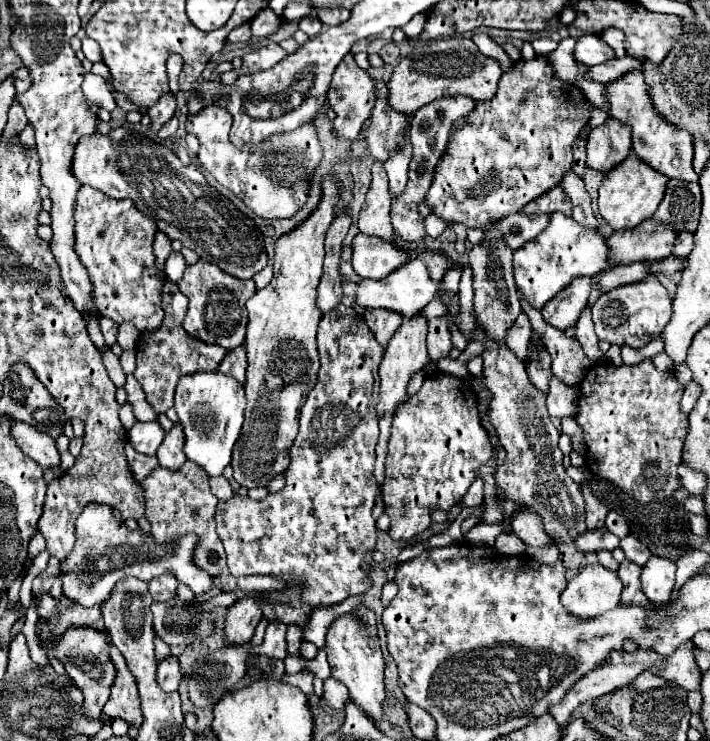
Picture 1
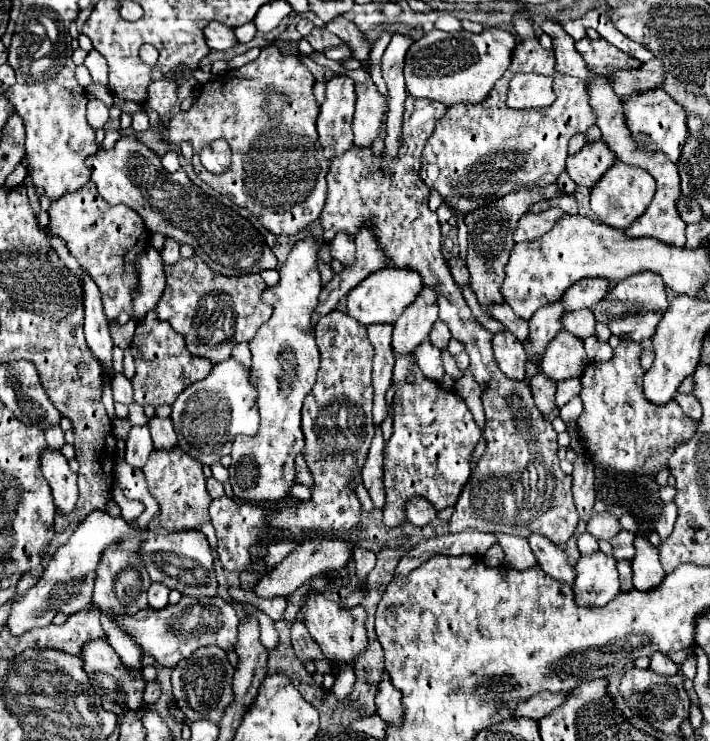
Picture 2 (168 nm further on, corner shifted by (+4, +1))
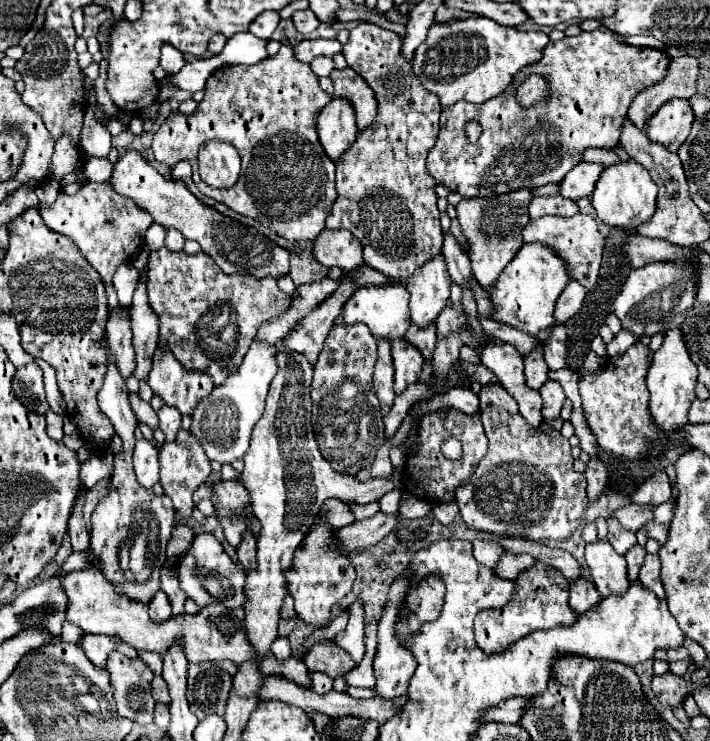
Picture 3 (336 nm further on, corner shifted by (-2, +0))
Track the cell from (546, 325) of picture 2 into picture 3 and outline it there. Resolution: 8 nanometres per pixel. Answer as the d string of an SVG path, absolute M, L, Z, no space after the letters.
M535 348L525 358L525 384L531 390L539 390L543 386L543 380L547 380L547 364L543 360L543 348Z

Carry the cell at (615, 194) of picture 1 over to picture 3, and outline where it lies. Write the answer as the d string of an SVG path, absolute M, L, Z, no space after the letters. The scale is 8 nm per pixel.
M629 160L613 164L611 168L605 168L601 178L595 184L593 194L589 196L591 204L597 212L597 218L609 226L621 226L621 228L637 228L643 222L651 220L655 214L655 198L657 198L657 184L651 180L651 174L641 164Z

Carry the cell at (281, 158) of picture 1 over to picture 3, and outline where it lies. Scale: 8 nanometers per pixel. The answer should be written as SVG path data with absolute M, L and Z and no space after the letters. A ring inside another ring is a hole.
M281 46L275 56L253 64L253 66L225 66L207 78L205 98L197 104L197 110L191 116L183 116L181 112L171 112L169 118L161 124L161 128L153 136L153 156L157 162L173 168L181 160L189 160L192 166L192 179L201 194L229 206L233 212L259 220L263 224L273 226L273 232L287 240L315 240L319 232L325 228L325 220L337 200L335 190L335 164L323 152L317 138L317 116L329 104L331 96L327 96L319 88L319 80L313 74L309 64L303 64L295 58L291 46ZM205 140L223 140L233 144L243 162L243 176L235 188L227 192L219 192L201 184L199 178L197 154Z

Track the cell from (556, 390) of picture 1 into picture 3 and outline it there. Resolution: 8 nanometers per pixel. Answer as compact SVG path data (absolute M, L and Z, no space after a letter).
M547 380L543 384L543 388L539 390L539 394L543 398L543 418L545 420L557 418L561 412L561 406L565 402L565 392L563 392L561 384L555 380Z

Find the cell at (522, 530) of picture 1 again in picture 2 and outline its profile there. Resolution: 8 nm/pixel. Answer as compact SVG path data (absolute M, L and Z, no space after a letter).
M529 535L527 541L537 557L537 563L547 575L569 585L573 583L573 567L567 563L567 555L557 545L553 545L549 539L543 539L541 535Z

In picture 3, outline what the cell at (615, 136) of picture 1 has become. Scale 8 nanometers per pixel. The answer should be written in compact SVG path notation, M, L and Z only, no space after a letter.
M589 162L577 164L559 184L559 194L569 200L579 200L583 196L589 196L595 188L595 182L601 176L601 172L603 172L603 168L599 168L597 164L589 164Z

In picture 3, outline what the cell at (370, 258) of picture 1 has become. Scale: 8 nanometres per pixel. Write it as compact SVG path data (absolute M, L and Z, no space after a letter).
M323 230L313 242L313 258L325 268L339 266L343 272L349 272L363 264L361 244L347 230Z

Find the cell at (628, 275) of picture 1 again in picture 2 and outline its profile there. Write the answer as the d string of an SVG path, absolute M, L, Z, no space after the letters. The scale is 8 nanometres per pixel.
M583 279L577 281L569 291L563 295L563 303L567 311L593 307L597 301L601 301L609 291L609 279Z

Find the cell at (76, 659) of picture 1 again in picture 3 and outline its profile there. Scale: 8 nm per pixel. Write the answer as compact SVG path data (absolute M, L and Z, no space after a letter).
M111 652L107 670L115 688L115 702L119 716L127 716L137 724L151 724L155 700L151 696L153 672L139 660Z

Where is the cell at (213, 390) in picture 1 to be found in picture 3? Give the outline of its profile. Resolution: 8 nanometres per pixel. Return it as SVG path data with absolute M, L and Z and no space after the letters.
M253 340L243 364L235 374L231 374L223 386L213 388L211 396L195 408L191 420L191 434L201 442L205 454L209 460L217 462L233 462L237 458L243 458L249 450L249 436L255 426L255 422L261 418L265 410L265 396L269 390L271 380L275 378L279 366L277 366L277 346Z

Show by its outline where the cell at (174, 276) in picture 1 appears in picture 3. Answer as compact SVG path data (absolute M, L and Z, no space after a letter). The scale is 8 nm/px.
M173 228L167 230L167 238L165 238L167 248L179 252L179 250L183 250L183 242L185 242L185 238L183 238L183 234L179 230L173 230Z

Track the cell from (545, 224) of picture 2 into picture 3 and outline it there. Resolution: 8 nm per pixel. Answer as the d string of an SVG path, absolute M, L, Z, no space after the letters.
M575 214L571 218L541 216L539 220L533 220L523 228L523 240L539 242L557 250L555 254L565 262L565 268L575 282L579 282L587 290L595 286L599 276L599 266L601 266L601 254L603 254L603 236L593 216L587 216L587 214Z

